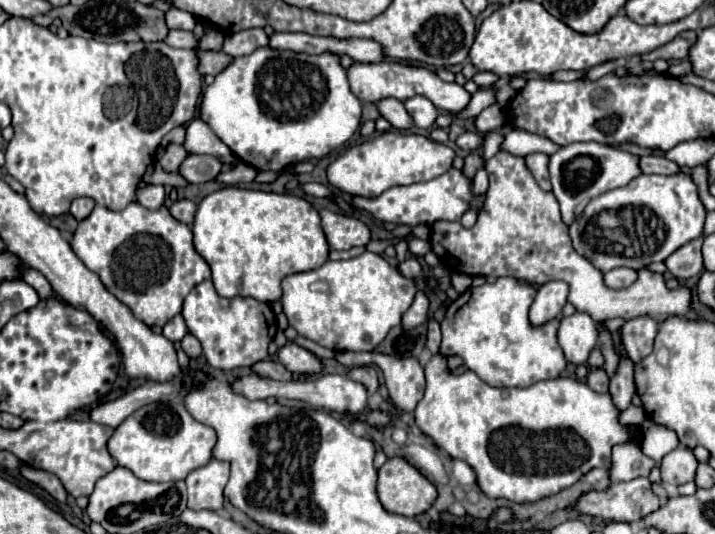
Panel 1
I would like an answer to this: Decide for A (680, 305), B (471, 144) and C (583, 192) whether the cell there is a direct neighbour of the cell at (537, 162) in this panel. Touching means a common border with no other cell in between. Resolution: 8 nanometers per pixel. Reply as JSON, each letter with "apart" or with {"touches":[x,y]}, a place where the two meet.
{"A":{"touches":[534,177]},"B":"apart","C":{"touches":[548,173]}}

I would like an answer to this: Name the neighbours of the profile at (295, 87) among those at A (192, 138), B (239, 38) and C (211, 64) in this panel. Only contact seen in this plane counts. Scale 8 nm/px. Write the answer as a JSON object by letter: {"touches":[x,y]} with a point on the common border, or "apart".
{"A":{"touches":[219,138]},"B":{"touches":[250,52]},"C":{"touches":[225,68]}}

